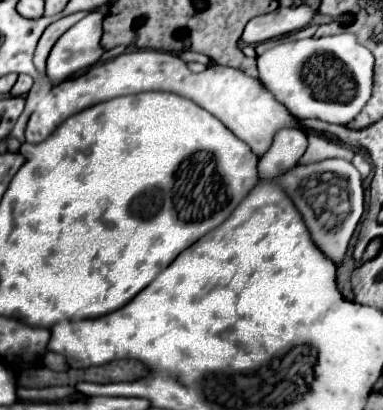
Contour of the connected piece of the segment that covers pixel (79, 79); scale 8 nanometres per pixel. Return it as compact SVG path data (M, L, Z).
M145 49L123 53L111 61L93 65L85 73L53 87L47 93L47 97L35 107L25 129L25 139L27 143L41 143L69 115L75 115L77 111L83 111L95 103L103 103L113 97L133 95L141 91L169 91L181 97L189 97L191 101L207 109L211 115L215 115L219 121L223 121L233 133L237 133L237 137L243 139L255 155L263 155L271 147L271 141L277 131L285 127L301 127L299 119L285 105L281 105L273 97L273 93L267 91L267 87L263 87L263 83L255 77L249 77L239 69L217 63L211 63L201 73L193 73L187 69L185 61L175 53Z

